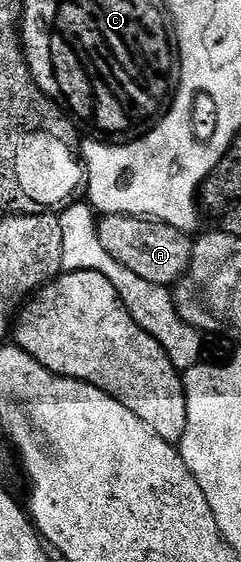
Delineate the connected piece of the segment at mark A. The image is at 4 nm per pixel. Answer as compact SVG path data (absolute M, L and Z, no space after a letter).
M102 215L96 221L96 226L103 250L107 250L107 254L115 258L119 266L127 266L131 274L139 274L139 278L147 278L147 282L173 286L187 270L193 253L193 240L186 233L175 230L160 220L144 216Z

